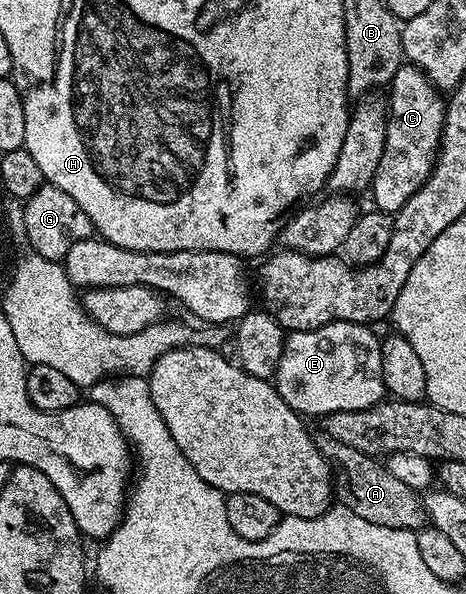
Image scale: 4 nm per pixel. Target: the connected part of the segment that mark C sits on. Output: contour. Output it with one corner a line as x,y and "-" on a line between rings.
405,63
398,67
394,79
387,90
386,100
388,103
388,126
386,127
386,148
382,150
382,160
378,162
378,171
374,175
370,186
372,201
381,213
395,214
426,183
426,179
432,173
436,165
436,155
440,151
440,139
444,136
444,110
446,108
445,98
441,90
432,84
432,80
411,63

